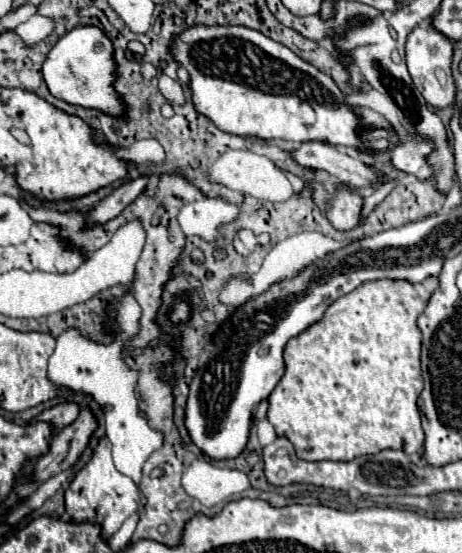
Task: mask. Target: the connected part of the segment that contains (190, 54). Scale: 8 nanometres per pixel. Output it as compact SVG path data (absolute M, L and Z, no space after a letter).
M193 25L183 29L181 33L173 35L169 53L173 61L179 67L185 67L189 73L189 89L193 95L195 109L211 119L219 129L225 129L233 135L243 137L275 137L275 139L287 139L287 141L331 141L335 145L347 145L359 149L361 145L373 147L377 151L387 151L393 165L405 173L415 175L417 179L429 179L433 175L433 169L429 169L429 163L425 157L431 153L433 143L431 141L417 141L417 137L411 137L409 143L401 143L385 129L365 131L361 137L355 133L357 127L357 115L355 107L345 105L345 95L337 89L333 79L307 61L301 61L291 49L285 49L285 45L277 45L277 41L265 37L261 31L243 27L243 25Z

